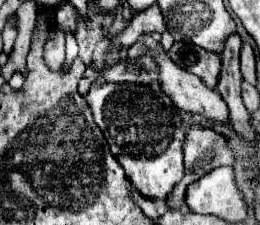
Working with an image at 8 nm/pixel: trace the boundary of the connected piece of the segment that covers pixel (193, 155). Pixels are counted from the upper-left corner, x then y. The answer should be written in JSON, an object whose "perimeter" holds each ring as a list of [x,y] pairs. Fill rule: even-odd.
{"perimeter":[[[186,135],[186,145],[184,145],[184,177],[180,183],[176,183],[176,187],[172,189],[172,193],[166,199],[168,209],[178,209],[184,203],[186,197],[186,187],[190,183],[194,183],[196,179],[204,177],[210,169],[222,167],[222,165],[234,165],[234,151],[228,147],[228,141],[224,135]]]}

